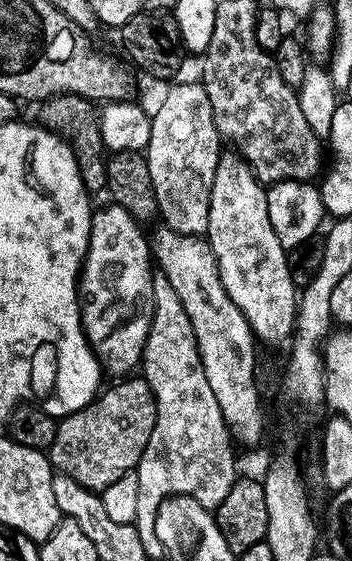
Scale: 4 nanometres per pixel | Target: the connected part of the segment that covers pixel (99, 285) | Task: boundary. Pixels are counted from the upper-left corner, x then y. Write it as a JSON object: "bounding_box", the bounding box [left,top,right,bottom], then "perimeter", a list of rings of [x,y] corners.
{"bounding_box":[78,202,155,377],"perimeter":[[[109,202],[109,207],[104,207],[92,216],[90,241],[88,252],[84,258],[84,269],[80,273],[78,284],[82,296],[82,310],[80,320],[84,322],[84,336],[92,346],[100,366],[112,377],[124,377],[141,366],[144,357],[144,346],[150,337],[152,319],[155,317],[154,278],[152,267],[154,259],[150,254],[149,236],[144,236],[145,229],[135,217],[122,207],[122,205]]]}

